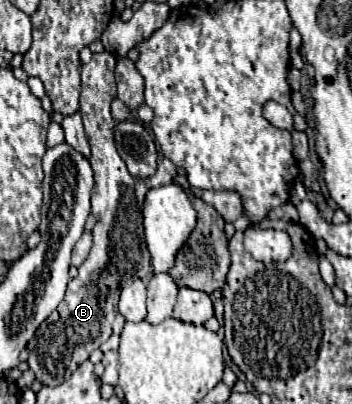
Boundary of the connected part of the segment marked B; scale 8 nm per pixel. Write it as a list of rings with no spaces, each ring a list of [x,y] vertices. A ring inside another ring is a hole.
[[[108,52],[94,54],[92,60],[82,66],[80,112],[92,150],[90,164],[96,180],[92,190],[92,214],[98,222],[92,230],[94,246],[90,256],[78,268],[78,276],[68,282],[66,296],[56,308],[58,320],[50,326],[46,320],[40,326],[40,340],[28,342],[28,366],[42,386],[58,386],[66,382],[76,368],[110,338],[122,286],[150,274],[150,252],[142,238],[142,212],[134,210],[134,202],[140,202],[138,192],[134,190],[134,176],[130,176],[124,160],[118,156],[114,142],[116,120],[110,116],[110,104],[116,98],[114,68],[116,58]],[[124,194],[130,194],[126,202]]]

